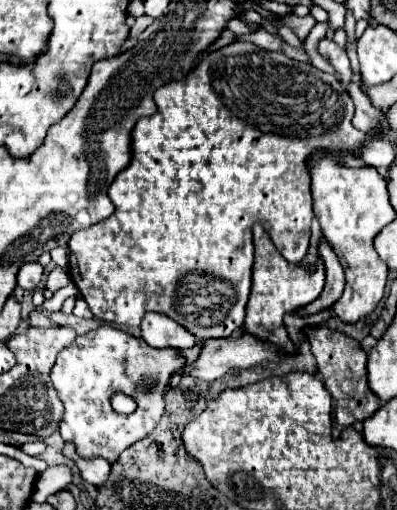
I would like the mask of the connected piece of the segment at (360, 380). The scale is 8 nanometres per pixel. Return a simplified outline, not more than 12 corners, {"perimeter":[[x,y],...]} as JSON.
{"perimeter":[[327,326],[305,328],[335,400],[333,438],[377,412],[367,352]]}

